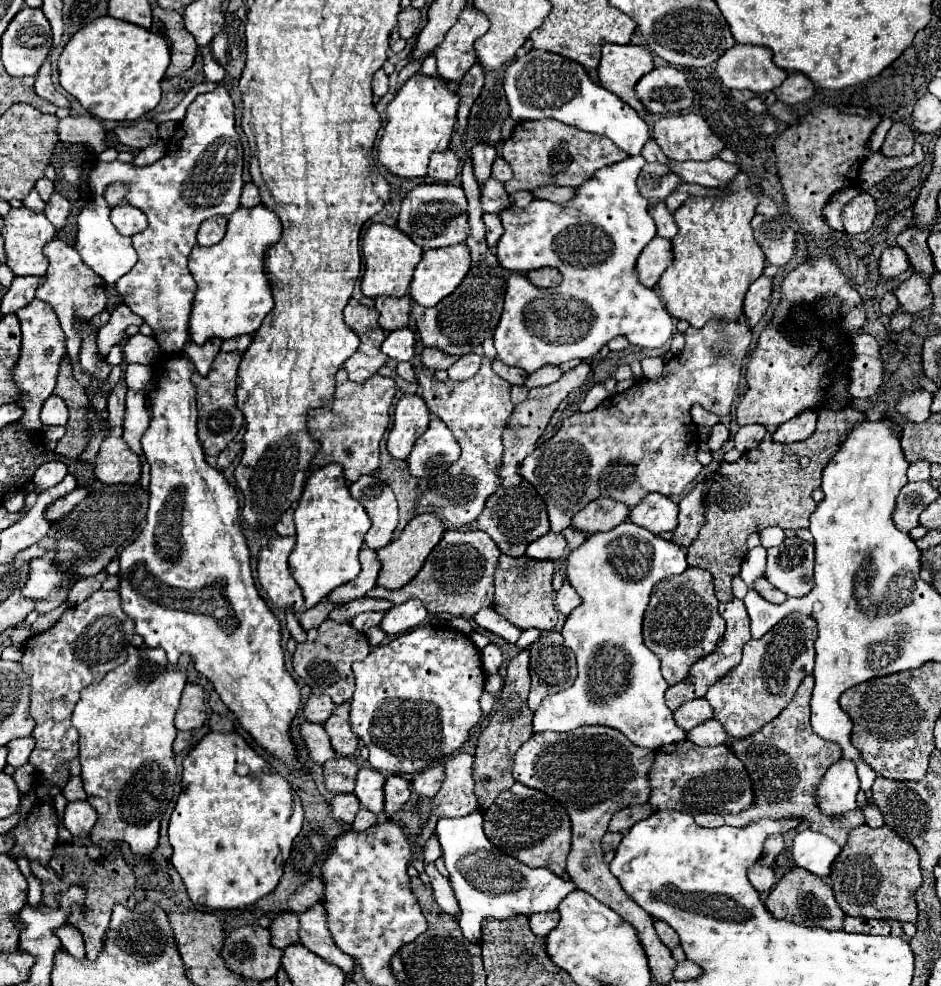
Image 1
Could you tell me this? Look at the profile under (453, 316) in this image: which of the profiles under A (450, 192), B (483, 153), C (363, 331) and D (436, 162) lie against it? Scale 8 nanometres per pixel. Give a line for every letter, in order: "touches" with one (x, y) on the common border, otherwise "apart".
A: touches (467, 211)
B: touches (474, 172)
C: apart
D: touches (461, 167)

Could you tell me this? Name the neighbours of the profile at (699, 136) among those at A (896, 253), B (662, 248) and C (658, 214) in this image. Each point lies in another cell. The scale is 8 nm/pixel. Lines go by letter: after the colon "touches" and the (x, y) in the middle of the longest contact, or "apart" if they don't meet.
A: apart
B: apart
C: apart

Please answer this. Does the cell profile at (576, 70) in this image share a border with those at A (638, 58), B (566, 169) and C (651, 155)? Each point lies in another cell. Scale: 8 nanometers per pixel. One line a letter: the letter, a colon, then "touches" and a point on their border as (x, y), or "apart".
A: touches (620, 98)
B: touches (579, 129)
C: touches (643, 145)

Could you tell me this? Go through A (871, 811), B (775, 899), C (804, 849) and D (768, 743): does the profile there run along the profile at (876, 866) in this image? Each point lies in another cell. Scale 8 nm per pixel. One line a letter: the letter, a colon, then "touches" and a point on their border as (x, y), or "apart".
A: touches (874, 827)
B: touches (834, 896)
C: touches (833, 861)
D: touches (850, 831)

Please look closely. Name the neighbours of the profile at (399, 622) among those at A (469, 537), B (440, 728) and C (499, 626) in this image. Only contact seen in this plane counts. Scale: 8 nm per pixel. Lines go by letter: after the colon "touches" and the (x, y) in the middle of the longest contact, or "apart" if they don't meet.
A: touches (419, 600)
B: touches (407, 631)
C: apart

